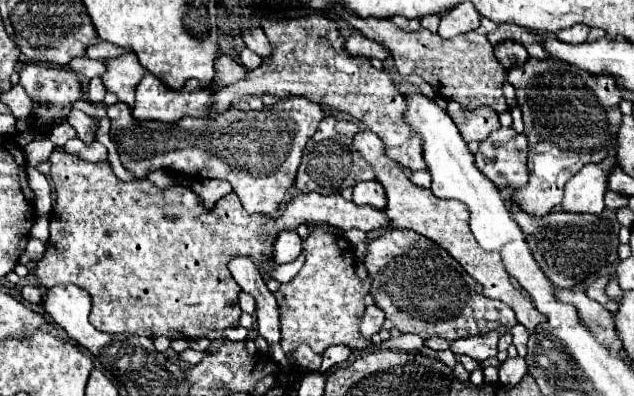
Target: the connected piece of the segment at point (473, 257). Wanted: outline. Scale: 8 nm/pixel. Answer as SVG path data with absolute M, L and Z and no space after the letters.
M361 127L361 133L357 133L355 137L355 147L359 149L359 153L369 161L369 165L375 169L377 173L377 181L385 187L385 193L387 193L387 207L385 207L385 213L387 217L391 219L391 227L393 229L413 229L415 233L419 235L425 235L427 239L435 241L437 245L441 245L453 259L457 259L463 269L477 281L483 285L483 295L485 297L491 297L491 299L499 299L503 301L505 305L509 305L513 311L515 311L515 317L517 321L531 333L539 323L545 321L545 317L535 309L535 305L523 297L523 291L521 289L515 289L513 283L511 283L511 277L509 273L505 271L503 267L503 259L499 253L489 253L489 251L483 251L479 247L479 243L475 241L475 237L471 235L471 229L469 229L469 211L467 207L463 207L463 203L457 203L457 201L443 201L443 199L437 199L429 189L421 189L417 185L413 185L407 177L407 173L403 171L403 167L389 159L385 155L385 145L383 141L371 133L369 129Z

